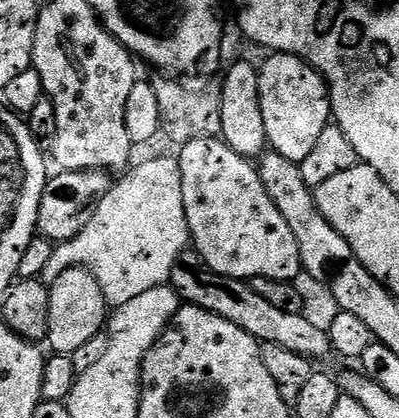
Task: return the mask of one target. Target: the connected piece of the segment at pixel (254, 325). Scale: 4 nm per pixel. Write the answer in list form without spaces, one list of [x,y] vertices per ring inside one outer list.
[[[188,249],[173,269],[171,283],[186,304],[203,307],[204,310],[226,318],[235,327],[243,327],[247,335],[262,343],[279,343],[287,351],[295,351],[310,359],[330,356],[329,335],[305,313],[278,311],[272,303],[267,303],[263,295],[255,295],[252,284],[234,277],[219,276],[212,272],[194,249]]]

